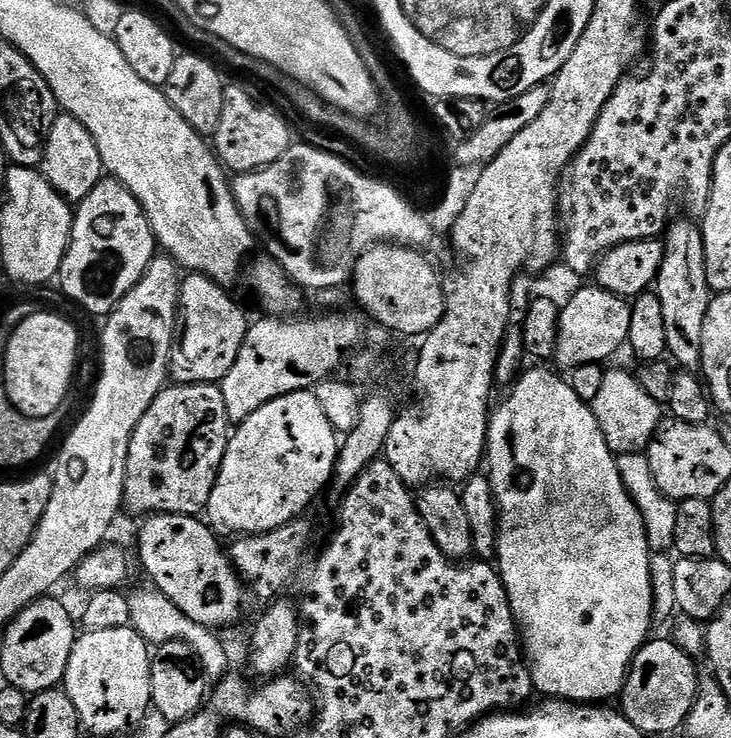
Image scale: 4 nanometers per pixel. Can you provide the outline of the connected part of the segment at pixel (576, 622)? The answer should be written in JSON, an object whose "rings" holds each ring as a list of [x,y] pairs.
{"rings":[[[536,366],[528,373],[525,371],[516,377],[515,383],[503,394],[504,401],[491,409],[488,418],[488,444],[486,447],[486,475],[492,484],[492,493],[496,495],[498,527],[496,529],[496,559],[500,581],[508,595],[512,607],[512,616],[522,645],[522,655],[528,665],[533,689],[541,692],[541,697],[553,700],[566,700],[573,704],[596,706],[608,702],[611,696],[621,695],[625,677],[629,673],[636,652],[649,639],[652,628],[652,556],[646,538],[646,526],[638,506],[630,498],[622,475],[616,465],[617,453],[606,442],[602,430],[592,412],[591,403],[583,401],[575,393],[564,376],[555,376],[547,372],[547,367]]]}

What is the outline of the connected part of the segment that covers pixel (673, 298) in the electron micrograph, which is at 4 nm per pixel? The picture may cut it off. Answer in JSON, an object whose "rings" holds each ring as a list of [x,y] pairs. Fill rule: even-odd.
{"rings":[[[676,218],[669,223],[663,233],[662,243],[664,257],[655,278],[654,291],[658,302],[662,302],[667,355],[681,369],[696,370],[699,369],[702,354],[702,326],[706,322],[706,310],[714,295],[712,289],[708,287],[706,278],[704,233],[699,223],[687,224],[686,221]]]}

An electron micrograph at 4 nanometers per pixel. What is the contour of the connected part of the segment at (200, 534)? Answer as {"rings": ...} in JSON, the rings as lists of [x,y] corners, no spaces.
{"rings":[[[176,512],[152,514],[145,520],[148,521],[140,528],[140,564],[144,567],[145,574],[152,579],[149,581],[154,587],[162,594],[166,594],[166,598],[170,598],[170,602],[174,602],[174,606],[178,606],[178,610],[186,614],[186,618],[202,626],[221,630],[220,628],[232,623],[239,616],[240,607],[244,604],[246,585],[232,565],[229,553],[225,549],[224,552],[220,549],[215,536],[217,533],[203,519],[179,516]]]}

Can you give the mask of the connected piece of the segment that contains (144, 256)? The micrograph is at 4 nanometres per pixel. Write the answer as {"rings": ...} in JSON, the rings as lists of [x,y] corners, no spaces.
{"rings":[[[105,178],[86,194],[84,200],[75,205],[72,218],[72,237],[68,240],[68,249],[60,263],[58,285],[76,304],[81,304],[88,312],[97,312],[100,318],[107,317],[122,297],[140,281],[142,274],[157,255],[156,236],[152,233],[150,222],[142,206],[122,186],[122,182]]]}

